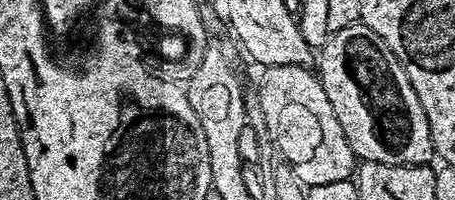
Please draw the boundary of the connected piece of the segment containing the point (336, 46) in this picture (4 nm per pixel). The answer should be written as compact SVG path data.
M355 22L344 26L344 30L336 30L336 34L328 38L328 42L317 56L316 67L320 74L320 82L324 82L328 102L332 102L332 110L336 110L340 126L344 126L348 146L352 146L355 157L363 165L383 164L393 168L426 170L435 163L434 156L436 157L438 147L432 134L432 122L428 118L418 88L412 82L408 70L404 70L396 50L392 50L392 46L384 42L384 38L371 24Z

